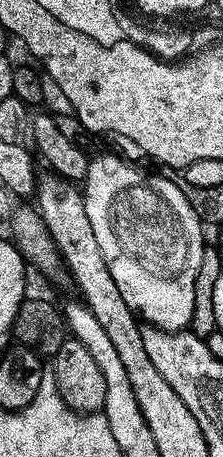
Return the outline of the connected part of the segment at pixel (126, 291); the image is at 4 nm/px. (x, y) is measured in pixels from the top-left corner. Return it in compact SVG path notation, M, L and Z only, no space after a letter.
M99 156L90 161L87 176L81 181L81 191L85 202L85 214L89 214L89 226L93 226L93 234L97 237L97 246L101 246L101 254L107 263L109 274L113 274L113 282L117 282L117 290L121 290L121 298L125 298L125 306L129 306L132 312L144 325L158 328L160 332L182 332L190 325L193 318L194 283L202 270L205 261L203 255L203 228L204 221L193 210L189 198L171 180L163 176L146 176L139 168L134 168L127 160L119 156Z

